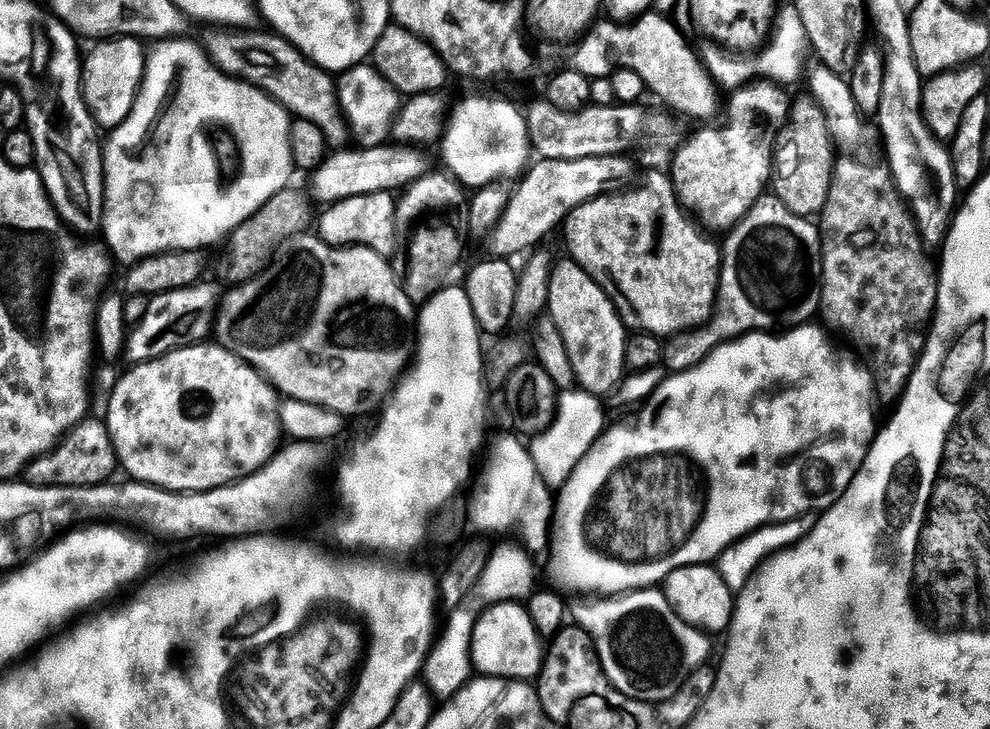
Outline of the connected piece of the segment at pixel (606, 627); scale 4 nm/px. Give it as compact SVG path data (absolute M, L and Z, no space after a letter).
M655 587L641 588L634 592L626 592L611 598L597 599L597 604L581 607L584 621L579 627L585 628L596 647L602 670L606 678L619 692L629 696L631 700L641 700L647 704L664 704L672 700L678 690L694 674L694 670L705 667L709 663L708 655L712 652L712 644L707 635L699 628L692 628L665 598L663 591Z

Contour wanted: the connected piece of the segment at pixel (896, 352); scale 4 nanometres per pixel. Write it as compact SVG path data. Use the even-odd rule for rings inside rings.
M840 158L837 159L836 169L832 175L832 185L830 194L826 198L826 206L818 220L818 227L822 237L822 255L824 258L824 274L820 282L820 310L819 319L824 319L823 323L827 325L833 333L841 332L850 343L856 348L861 348L866 355L872 359L874 369L874 392L877 397L880 396L889 406L895 405L904 394L904 388L908 385L908 380L916 368L916 363L920 361L920 355L924 352L924 342L928 338L932 317L936 315L936 299L938 298L938 268L928 257L929 249L920 236L920 230L916 227L916 221L913 220L911 211L904 198L896 189L896 181L892 179L891 171L883 163L866 164L870 162L857 162L855 159Z

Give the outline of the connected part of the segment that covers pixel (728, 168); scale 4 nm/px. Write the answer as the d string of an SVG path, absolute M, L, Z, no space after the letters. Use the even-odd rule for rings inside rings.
M767 80L751 82L746 87L733 91L728 96L729 100L726 100L728 122L724 128L701 127L704 129L694 133L692 140L690 136L690 139L675 149L670 160L670 179L672 187L676 190L676 199L689 213L696 212L695 219L705 229L713 228L714 231L721 232L721 234L727 233L735 228L747 212L765 195L764 187L767 184L769 187L774 176L776 139L780 137L780 132L788 123L790 96L784 92L787 91L783 87Z

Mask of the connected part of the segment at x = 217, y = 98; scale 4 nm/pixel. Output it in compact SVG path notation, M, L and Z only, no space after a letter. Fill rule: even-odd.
M169 38L159 41L156 48L147 53L146 67L144 69L144 80L140 83L140 92L136 96L134 106L126 118L117 128L111 129L109 138L106 140L104 148L104 223L102 225L102 240L106 245L109 253L117 261L120 260L124 266L131 266L139 263L140 260L146 260L151 256L160 256L163 252L194 252L197 250L211 249L211 244L216 244L219 240L227 241L236 228L247 222L251 216L264 204L270 202L275 195L278 195L284 188L289 187L288 180L294 173L292 155L290 154L290 126L293 117L280 103L267 96L260 89L255 88L252 84L247 84L244 80L236 80L228 76L218 68L208 56L203 47L200 48L194 41L189 38ZM206 120L222 120L228 126L234 128L238 136L194 136L198 128Z

